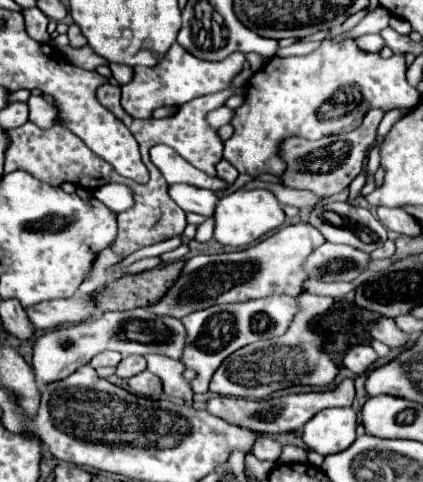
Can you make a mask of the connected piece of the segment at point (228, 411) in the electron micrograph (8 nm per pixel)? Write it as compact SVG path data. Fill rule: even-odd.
M344 379L330 391L310 391L310 393L286 393L278 397L268 397L262 401L252 399L236 399L236 397L220 397L214 395L206 401L206 411L212 415L218 415L220 419L258 431L258 433L270 433L270 431L292 431L300 429L306 421L310 421L318 411L326 407L350 407L354 401L354 379Z

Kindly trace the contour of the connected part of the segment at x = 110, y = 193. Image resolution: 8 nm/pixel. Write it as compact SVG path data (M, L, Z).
M109 183L95 190L94 197L116 214L129 209L134 204L132 191L124 184Z

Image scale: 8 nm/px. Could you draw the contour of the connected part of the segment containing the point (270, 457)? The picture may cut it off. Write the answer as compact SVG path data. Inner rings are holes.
M260 437L254 445L254 455L260 459L260 461L276 461L280 457L280 451L282 451L282 443L270 439L270 437Z

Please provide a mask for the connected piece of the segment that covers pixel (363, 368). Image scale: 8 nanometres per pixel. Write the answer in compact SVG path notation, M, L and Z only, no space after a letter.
M356 345L356 347L352 347L352 349L348 349L344 353L342 363L352 373L360 375L360 373L366 373L376 359L378 359L378 355L376 355L376 351L370 345Z

